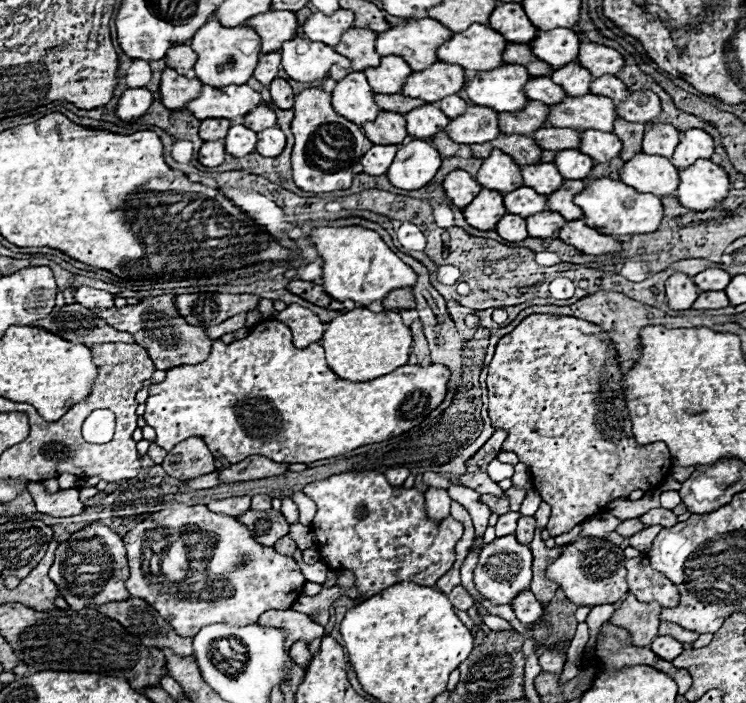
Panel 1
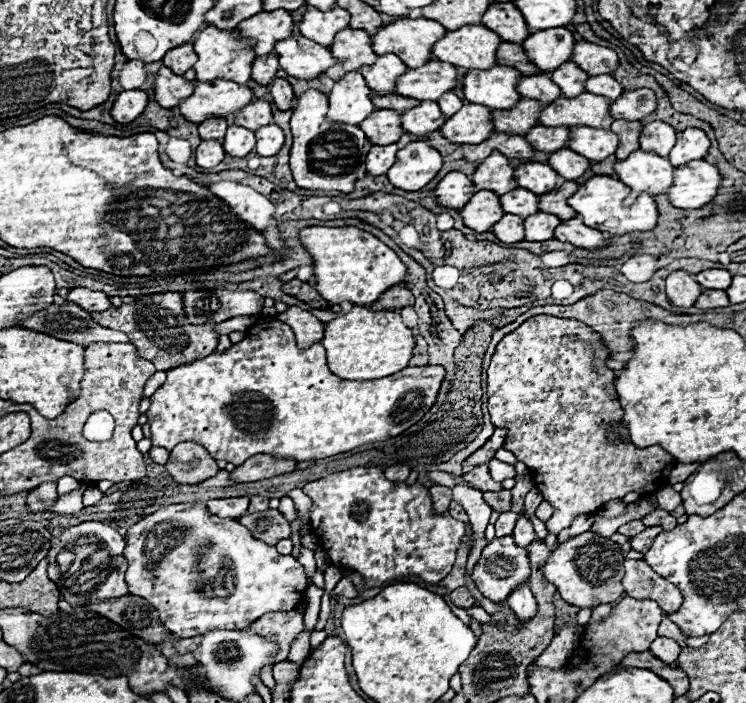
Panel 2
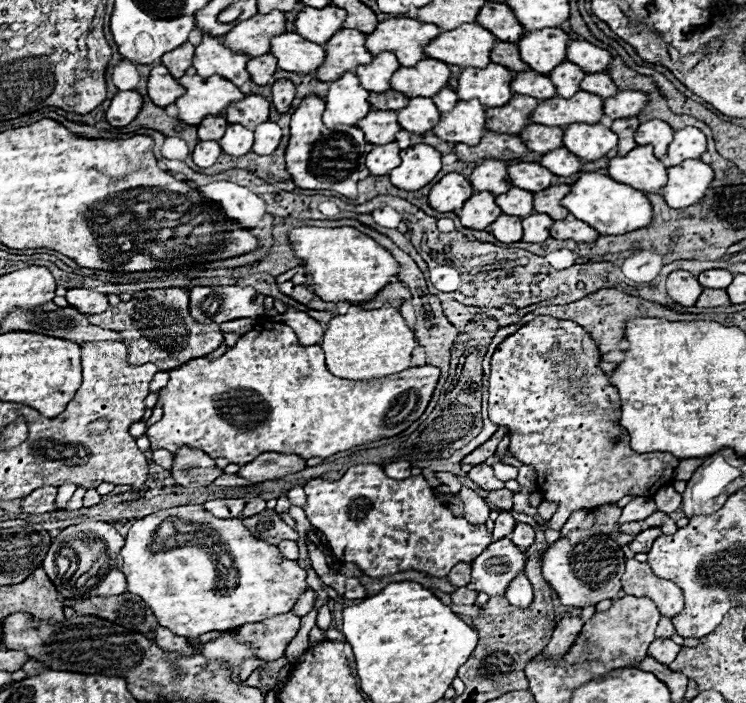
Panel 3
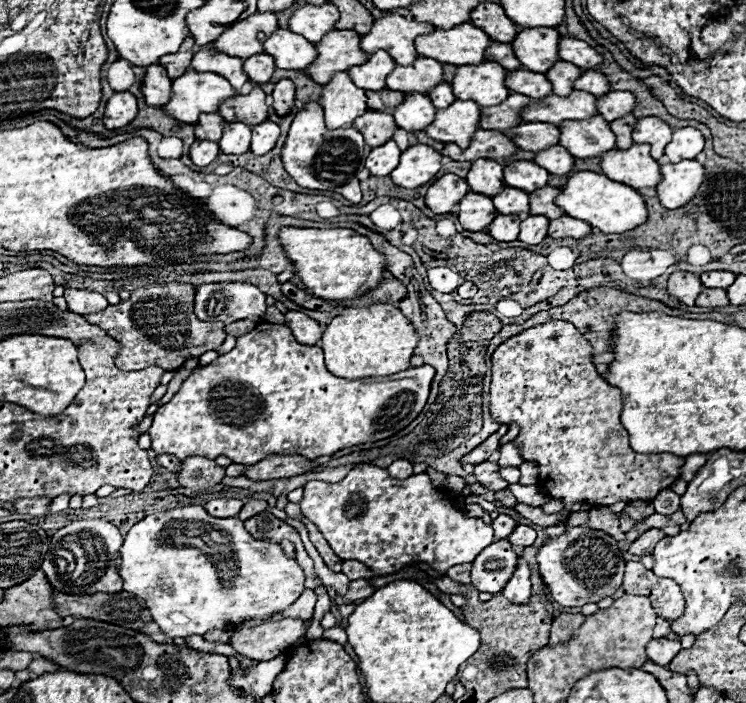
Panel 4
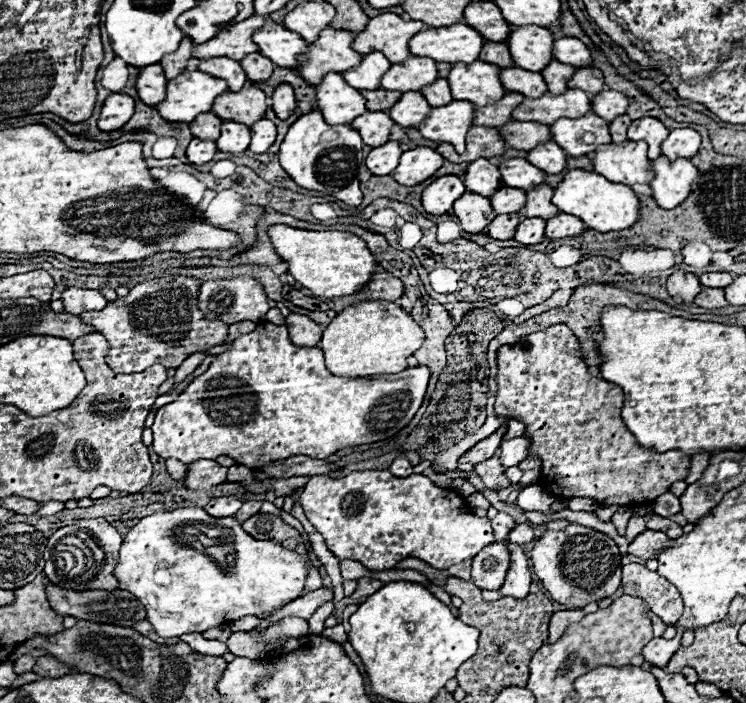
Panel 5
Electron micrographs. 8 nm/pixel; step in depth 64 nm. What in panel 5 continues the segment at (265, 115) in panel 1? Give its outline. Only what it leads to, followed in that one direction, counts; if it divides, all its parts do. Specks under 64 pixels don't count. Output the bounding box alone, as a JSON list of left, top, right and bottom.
[212,88,266,126]

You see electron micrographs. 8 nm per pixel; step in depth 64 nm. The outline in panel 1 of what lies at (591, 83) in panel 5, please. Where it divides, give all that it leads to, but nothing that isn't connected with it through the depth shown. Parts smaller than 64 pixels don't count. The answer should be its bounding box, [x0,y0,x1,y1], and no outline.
[590,74,630,102]

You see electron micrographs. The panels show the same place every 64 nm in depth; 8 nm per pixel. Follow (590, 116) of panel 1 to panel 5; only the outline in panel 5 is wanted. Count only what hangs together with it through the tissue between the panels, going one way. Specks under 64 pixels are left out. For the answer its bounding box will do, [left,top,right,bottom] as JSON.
[512,88,588,126]

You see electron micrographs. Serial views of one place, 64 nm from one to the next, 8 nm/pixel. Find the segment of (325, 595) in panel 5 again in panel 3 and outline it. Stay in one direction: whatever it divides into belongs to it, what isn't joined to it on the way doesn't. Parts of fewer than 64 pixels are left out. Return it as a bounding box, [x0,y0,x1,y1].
[292,588,314,616]

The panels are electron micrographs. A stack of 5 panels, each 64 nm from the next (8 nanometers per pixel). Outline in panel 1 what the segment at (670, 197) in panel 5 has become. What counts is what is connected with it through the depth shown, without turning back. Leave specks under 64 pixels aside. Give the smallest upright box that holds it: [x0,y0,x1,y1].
[674,160,728,212]

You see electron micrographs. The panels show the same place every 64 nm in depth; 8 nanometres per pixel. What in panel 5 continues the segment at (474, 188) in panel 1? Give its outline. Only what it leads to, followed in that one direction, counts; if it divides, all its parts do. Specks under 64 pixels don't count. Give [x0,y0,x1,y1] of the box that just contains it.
[422,176,464,216]

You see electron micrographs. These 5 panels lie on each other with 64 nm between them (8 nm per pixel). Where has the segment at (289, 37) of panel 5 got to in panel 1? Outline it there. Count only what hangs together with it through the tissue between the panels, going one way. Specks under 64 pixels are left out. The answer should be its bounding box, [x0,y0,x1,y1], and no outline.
[280,38,348,82]

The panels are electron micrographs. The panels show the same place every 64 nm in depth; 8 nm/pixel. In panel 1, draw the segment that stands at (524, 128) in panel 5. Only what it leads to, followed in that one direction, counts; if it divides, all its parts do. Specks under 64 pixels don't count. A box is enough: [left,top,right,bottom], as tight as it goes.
[532,126,580,150]

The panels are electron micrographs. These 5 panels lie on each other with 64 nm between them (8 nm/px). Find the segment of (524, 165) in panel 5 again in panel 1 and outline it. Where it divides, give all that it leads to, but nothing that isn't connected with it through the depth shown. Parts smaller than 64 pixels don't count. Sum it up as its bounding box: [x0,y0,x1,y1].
[522,162,564,196]

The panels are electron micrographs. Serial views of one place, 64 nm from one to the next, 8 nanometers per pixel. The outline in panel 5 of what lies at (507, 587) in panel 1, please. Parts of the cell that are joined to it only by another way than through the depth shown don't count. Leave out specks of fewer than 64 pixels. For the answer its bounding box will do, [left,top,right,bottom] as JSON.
[472,542,508,590]

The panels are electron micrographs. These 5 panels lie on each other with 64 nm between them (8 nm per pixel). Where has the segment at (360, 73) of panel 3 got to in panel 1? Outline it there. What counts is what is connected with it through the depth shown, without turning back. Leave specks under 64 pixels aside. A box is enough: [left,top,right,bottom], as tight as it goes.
[364,56,412,94]

